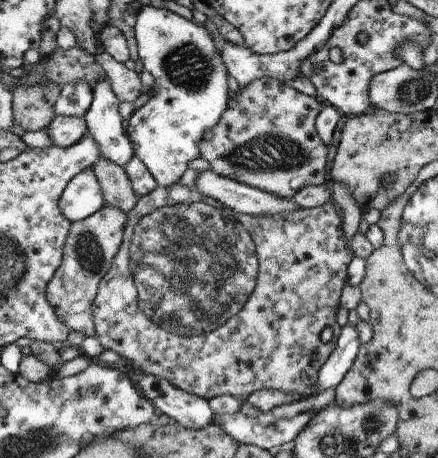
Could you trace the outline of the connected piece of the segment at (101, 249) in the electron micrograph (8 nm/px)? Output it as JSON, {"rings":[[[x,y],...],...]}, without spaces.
{"rings":[[[105,203],[90,217],[71,224],[63,249],[63,261],[47,286],[48,303],[52,304],[60,321],[70,331],[80,331],[85,337],[95,336],[92,305],[98,295],[100,281],[112,267],[112,260],[122,245],[126,222],[127,214],[122,209]]]}

